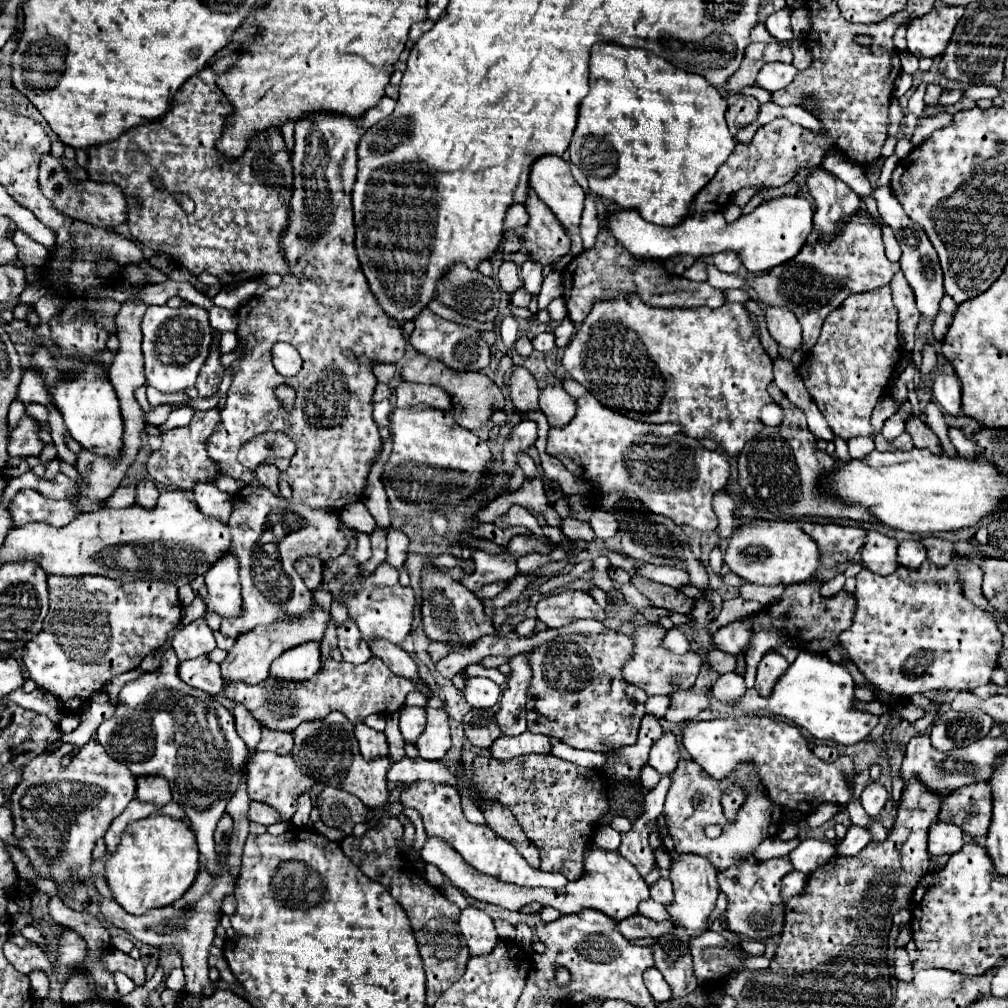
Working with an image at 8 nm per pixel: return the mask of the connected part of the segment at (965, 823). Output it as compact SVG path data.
M976 782L948 794L942 802L938 820L958 824L972 838L984 838L992 818L992 788Z

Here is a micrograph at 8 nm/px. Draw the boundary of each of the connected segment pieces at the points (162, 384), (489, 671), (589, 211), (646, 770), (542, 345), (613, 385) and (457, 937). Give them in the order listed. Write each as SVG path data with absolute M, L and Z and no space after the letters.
M188 304L182 308L168 308L168 306L148 306L142 318L142 352L146 364L146 380L160 392L182 392L186 386L196 384L196 376L202 364L208 358L208 348L212 344L212 326L208 322L208 310Z
M478 664L478 676L486 677L493 680L496 684L501 686L506 681L506 676L495 668L484 668L481 664Z
M586 194L586 202L584 202L584 214L582 214L582 228L580 228L580 236L584 240L584 248L592 248L596 242L596 234L598 234L598 218L596 218L596 200Z
M646 764L646 766L642 768L642 784L644 784L644 788L646 788L646 790L654 790L658 782L660 782L660 774L656 774L656 770Z
M544 332L544 334L538 334L532 338L532 346L534 350L538 352L550 352L554 348L554 336L550 332Z
M628 296L628 300L604 300L600 304L594 304L590 316L580 324L580 328L572 336L570 344L564 350L562 364L564 364L566 372L576 382L580 382L598 402L606 404L608 408L612 408L612 410L628 416L628 418L644 420L644 422L650 422L650 424L662 424L662 422L682 424L690 438L716 440L720 446L724 446L724 450L730 456L736 456L744 448L744 444L762 430L762 422L758 420L758 412L766 402L772 402L772 398L766 390L766 386L772 382L772 360L770 360L770 356L766 354L766 350L762 348L762 344L756 336L756 326L750 320L748 310L742 304L736 304L736 302L724 304L724 306L714 310L714 308L704 308L704 306L702 308L652 308L652 306L644 304L638 296Z
M384 814L378 828L368 830L362 838L346 836L340 842L340 846L342 846L344 854L356 866L360 866L360 870L370 880L380 882L392 894L392 898L404 908L404 912L408 914L412 930L416 930L414 936L418 940L420 956L424 960L424 970L426 970L426 1004L432 1006L438 1000L438 996L464 974L470 954L468 954L466 940L464 940L464 936L460 934L460 928L458 928L460 908L454 902L450 902L448 898L444 898L440 894L440 890L426 884L426 880L414 868L410 868L404 862L402 864L396 862L396 860L404 860L402 854L398 852L396 844L394 844L394 840L400 838L402 832L404 832L404 828L398 822L398 818Z

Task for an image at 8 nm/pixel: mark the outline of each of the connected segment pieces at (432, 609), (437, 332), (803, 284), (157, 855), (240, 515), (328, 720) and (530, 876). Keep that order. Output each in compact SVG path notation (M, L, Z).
M432 564L426 566L422 572L422 598L424 632L434 642L450 642L456 644L456 648L460 648L474 644L480 636L496 632L492 620L484 614L482 602L466 586L456 582L450 574L444 574L442 570L434 568Z
M428 308L420 312L420 316L416 318L414 324L416 324L416 330L410 336L410 344L420 354L426 354L458 372L478 372L478 370L484 370L490 366L490 360L492 360L490 344L486 344L480 338L480 332L476 332L468 326L460 326L456 322L442 320L436 314L432 314Z
M856 214L842 228L842 234L838 234L836 240L832 240L830 244L816 242L814 246L804 246L794 260L772 268L764 276L748 278L748 286L758 292L762 304L786 306L794 312L802 326L804 352L808 352L816 344L826 316L836 310L850 294L870 292L874 288L886 286L900 270L898 264L890 262L884 256L882 230L868 216Z
M152 814L128 824L118 848L106 860L106 882L114 900L134 916L152 908L172 906L194 884L198 874L198 844L194 832L180 820Z
M252 480L252 484L244 486L236 496L234 496L234 510L228 520L228 526L234 534L232 550L238 558L240 566L240 584L242 584L242 598L244 598L244 610L240 618L228 618L222 622L222 634L230 638L238 638L240 634L254 630L256 626L268 626L270 622L276 622L278 616L288 614L288 616L306 616L312 604L312 592L306 588L304 580L300 580L298 572L294 570L294 562L300 560L302 556L322 556L320 548L328 548L326 560L332 558L332 550L336 548L336 556L344 554L348 550L348 538L340 530L340 520L336 512L328 510L314 510L308 508L306 504L288 504L288 500L280 500L280 496L272 494L264 484L258 480Z
M340 712L328 714L320 722L304 722L294 730L294 748L292 758L298 762L304 774L314 778L316 782L332 788L346 790L358 796L368 808L386 810L388 790L386 790L386 772L388 772L388 758L376 758L366 762L358 750L358 742L354 738L354 724Z
M436 782L408 784L400 792L400 804L404 808L414 808L420 812L426 836L446 838L452 844L452 848L464 858L464 862L468 862L474 870L478 870L482 874L488 874L488 876L494 876L498 880L512 882L518 886L528 886L528 888L542 886L542 882L558 882L560 880L558 874L546 876L544 872L536 872L534 868L530 868L528 862L522 858L522 854L518 854L518 850L510 842L496 836L496 832L492 828L488 828L486 824L468 822L466 816L462 814L460 794L452 786L442 786Z

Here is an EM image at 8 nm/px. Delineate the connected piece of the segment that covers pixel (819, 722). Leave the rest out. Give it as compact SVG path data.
M808 650L798 654L796 662L788 666L768 696L760 696L756 690L748 690L738 702L738 710L746 714L766 710L770 714L784 716L796 726L806 728L812 738L836 744L856 744L864 740L878 724L878 716L854 708L854 680L848 670L830 662L826 656Z

